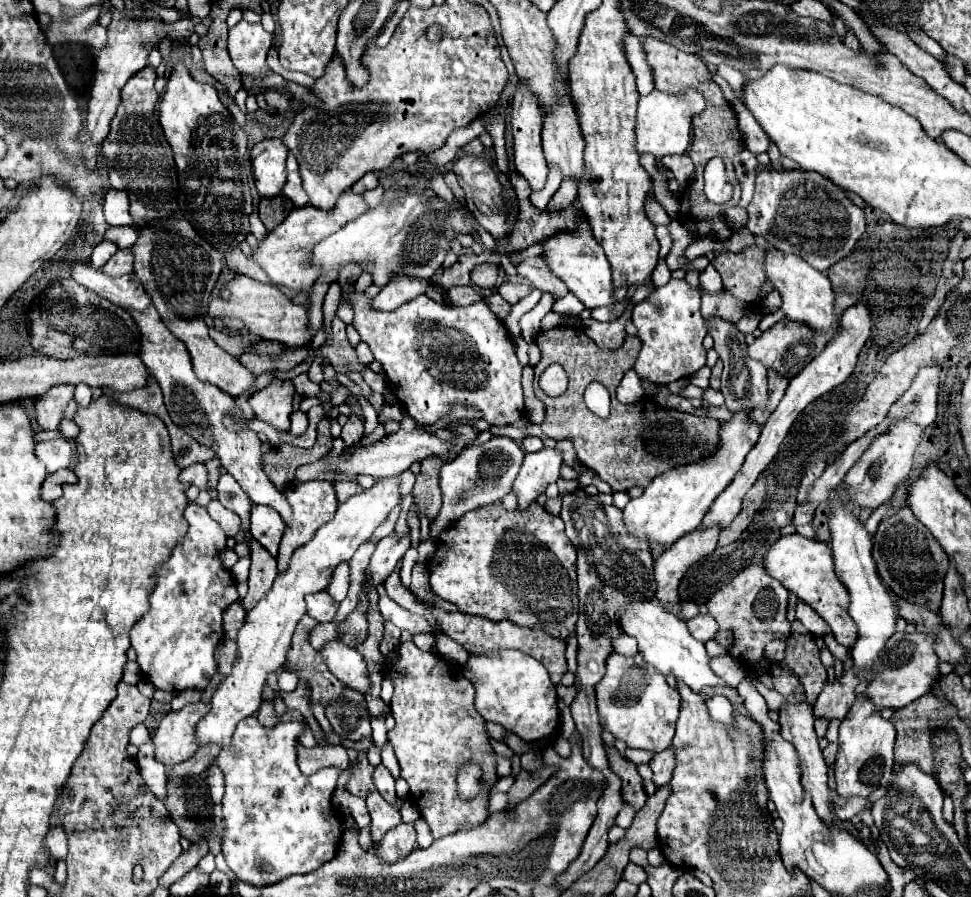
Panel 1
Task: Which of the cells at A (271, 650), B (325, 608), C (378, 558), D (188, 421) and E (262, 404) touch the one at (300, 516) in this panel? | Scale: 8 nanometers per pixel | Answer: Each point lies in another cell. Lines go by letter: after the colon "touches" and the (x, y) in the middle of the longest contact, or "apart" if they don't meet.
A: touches (308, 540)
B: apart
C: apart
D: touches (291, 508)
E: apart

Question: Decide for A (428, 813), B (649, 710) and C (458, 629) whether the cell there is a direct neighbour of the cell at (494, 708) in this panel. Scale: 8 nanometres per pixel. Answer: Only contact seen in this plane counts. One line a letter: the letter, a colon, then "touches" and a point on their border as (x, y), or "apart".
A: touches (475, 694)
B: apart
C: touches (526, 653)

